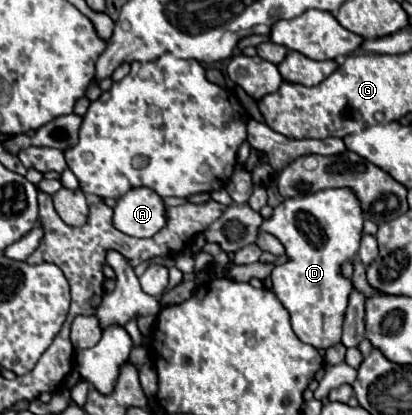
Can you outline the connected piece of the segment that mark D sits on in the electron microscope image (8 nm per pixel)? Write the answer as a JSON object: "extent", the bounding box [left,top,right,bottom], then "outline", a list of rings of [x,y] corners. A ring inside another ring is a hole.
{"extent":[260,188,362,350],"outline":[[[328,188],[284,200],[274,208],[272,218],[260,224],[262,232],[274,234],[284,244],[290,258],[290,262],[274,266],[270,274],[272,290],[288,310],[296,336],[318,350],[340,342],[348,296],[352,292],[352,282],[340,276],[340,264],[356,256],[362,220],[360,200],[350,188]]]}

